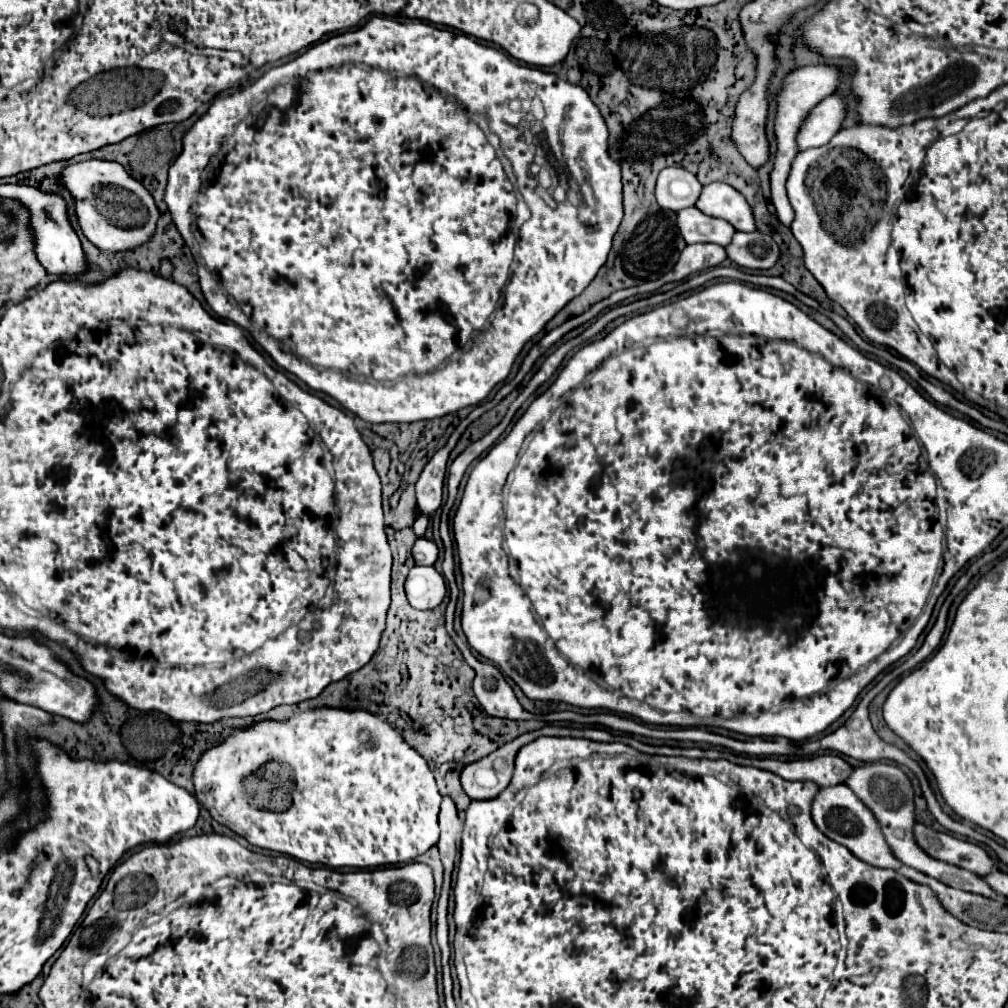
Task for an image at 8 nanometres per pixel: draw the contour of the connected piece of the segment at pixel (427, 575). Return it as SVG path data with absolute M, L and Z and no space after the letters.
M413 566L405 580L407 600L417 610L431 610L447 596L445 580L433 566Z

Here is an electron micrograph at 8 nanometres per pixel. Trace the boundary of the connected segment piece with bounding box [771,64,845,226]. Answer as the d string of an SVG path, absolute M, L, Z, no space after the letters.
M815 64L815 66L803 66L797 68L795 72L791 72L785 78L785 86L779 92L779 112L777 112L777 122L775 122L775 134L777 134L777 156L775 156L775 168L771 172L771 202L777 208L777 218L781 220L781 224L791 226L795 212L789 204L787 192L785 192L785 182L793 164L793 158L799 154L799 146L797 146L797 134L801 130L801 124L805 122L805 118L809 116L809 112L827 96L835 94L835 90L839 88L841 80L843 80L843 70L839 66L833 64Z

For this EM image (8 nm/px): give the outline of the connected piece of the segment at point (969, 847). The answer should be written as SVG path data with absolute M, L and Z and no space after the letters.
M915 824L915 840L925 852L929 852L929 856L957 864L961 868L977 872L979 876L987 876L997 870L997 862L981 846L937 832L925 824Z

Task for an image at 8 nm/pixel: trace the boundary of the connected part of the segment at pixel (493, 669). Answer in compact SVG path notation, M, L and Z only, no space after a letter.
M459 642L457 648L463 652L465 662L477 672L477 676L473 680L473 692L487 714L510 720L538 719L538 715L527 712L521 706L513 688L507 684L505 676L499 672L497 666L477 660L467 644Z

